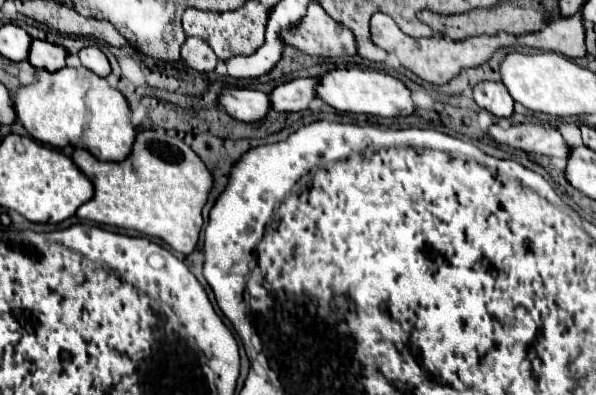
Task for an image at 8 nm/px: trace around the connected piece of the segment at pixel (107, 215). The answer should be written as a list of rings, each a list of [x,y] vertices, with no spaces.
[[[141,131],[137,135],[133,153],[123,163],[103,163],[99,159],[95,159],[89,151],[83,151],[83,149],[75,149],[73,161],[95,185],[95,197],[77,209],[79,219],[87,219],[87,221],[93,221],[99,225],[133,229],[143,235],[165,241],[167,245],[171,245],[175,251],[179,251],[183,255],[193,253],[193,249],[199,241],[201,225],[203,225],[201,211],[213,189],[213,173],[205,167],[205,163],[195,155],[195,151],[189,145],[185,145],[183,141],[169,137],[165,133]]]

